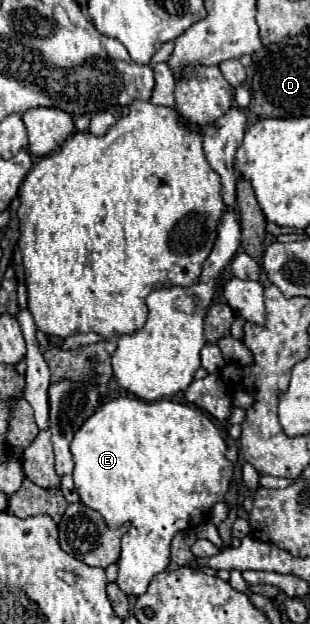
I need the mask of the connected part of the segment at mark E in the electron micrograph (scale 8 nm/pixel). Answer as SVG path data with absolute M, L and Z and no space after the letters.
M104 395L102 401L100 401L100 407L82 423L82 427L74 433L74 439L72 439L72 445L70 445L70 451L72 451L72 457L74 457L74 485L76 485L76 491L80 495L80 501L98 511L104 521L108 523L108 527L116 529L120 527L122 523L132 523L130 531L122 537L122 555L120 555L120 561L118 561L118 579L116 583L120 585L120 589L126 593L126 595L142 595L150 583L150 579L158 573L164 571L164 567L170 563L170 541L172 537L182 531L182 529L188 529L188 527L196 527L198 523L206 521L206 517L210 515L212 507L224 499L224 493L228 491L228 485L232 481L232 475L234 475L234 465L224 457L226 453L226 443L218 431L218 427L210 421L210 417L198 409L198 407L190 407L190 405L184 405L184 403L176 403L176 401L170 401L170 399L158 399L158 401L144 401L144 399L138 399L134 395L118 395L118 397L112 397L112 395Z

